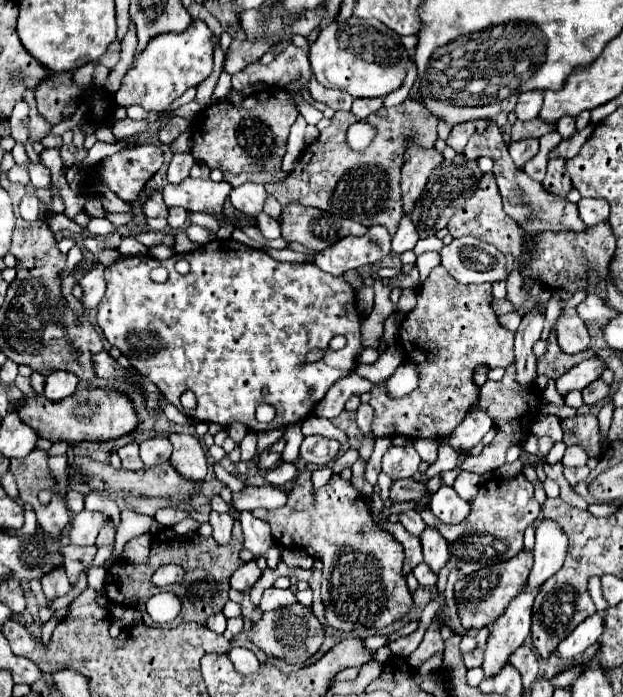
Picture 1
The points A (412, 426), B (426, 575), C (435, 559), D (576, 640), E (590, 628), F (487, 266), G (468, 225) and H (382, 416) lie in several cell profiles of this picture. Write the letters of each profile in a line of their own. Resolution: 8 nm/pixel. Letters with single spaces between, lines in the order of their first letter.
A H
B
C
D E
F
G

